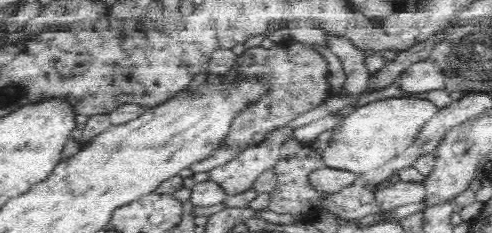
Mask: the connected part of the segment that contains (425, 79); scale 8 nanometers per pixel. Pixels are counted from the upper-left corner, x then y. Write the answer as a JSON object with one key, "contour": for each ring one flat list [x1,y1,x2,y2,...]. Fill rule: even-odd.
{"contour":[[421,60,410,64,395,80,398,90,405,95,414,92,428,92,444,89,449,83,446,76,430,60]]}

